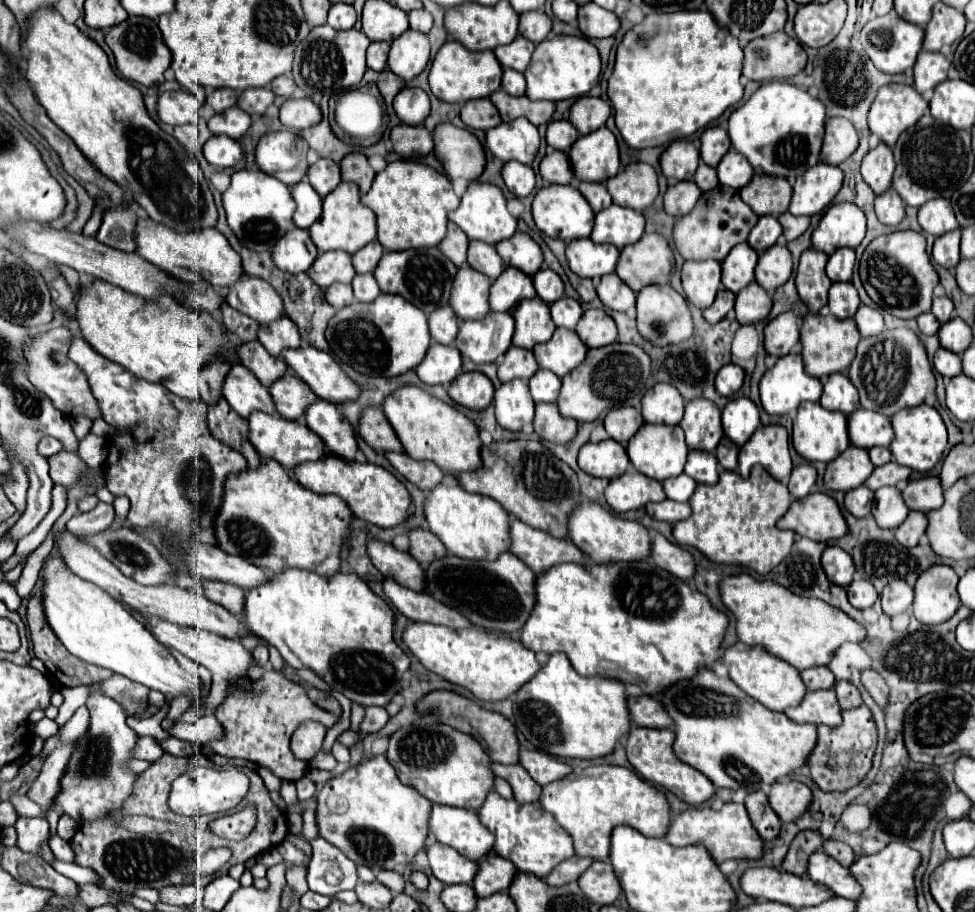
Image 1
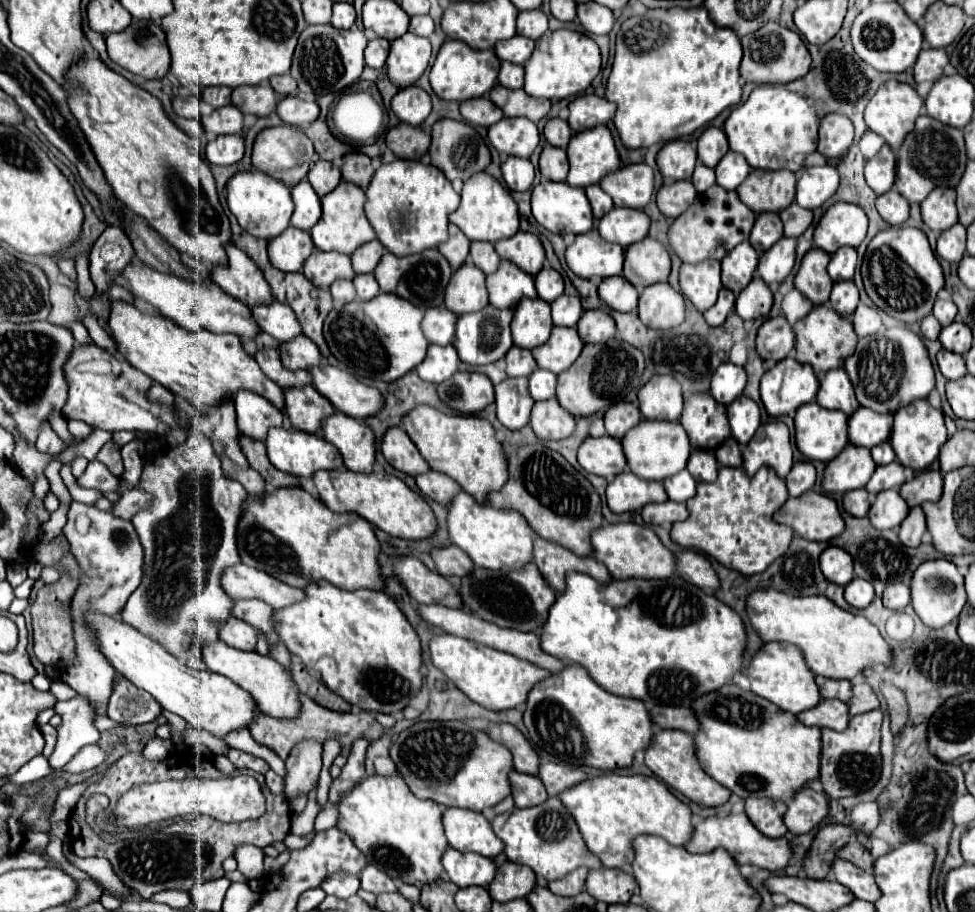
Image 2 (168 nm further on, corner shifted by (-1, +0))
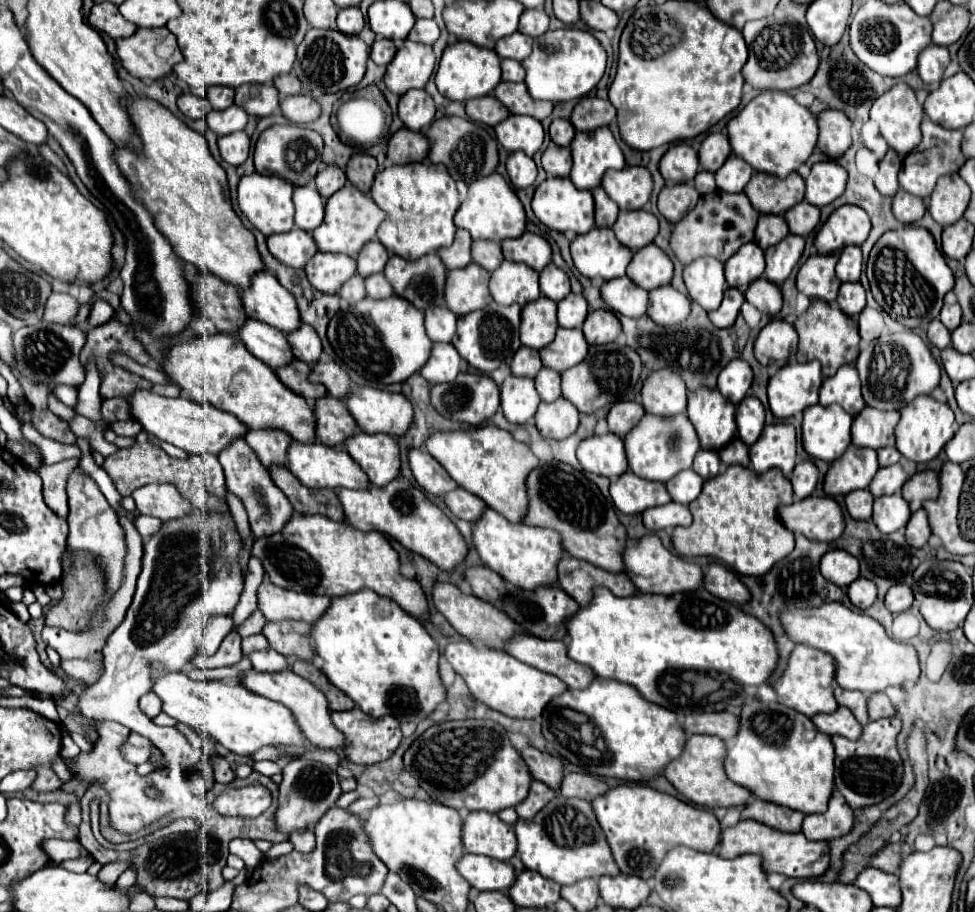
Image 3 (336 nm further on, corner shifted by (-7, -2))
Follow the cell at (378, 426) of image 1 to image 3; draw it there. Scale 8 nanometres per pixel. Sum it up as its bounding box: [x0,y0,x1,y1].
[407,449,457,495]

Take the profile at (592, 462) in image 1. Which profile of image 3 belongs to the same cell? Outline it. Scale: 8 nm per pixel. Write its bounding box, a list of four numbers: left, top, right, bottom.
[577,433,627,477]

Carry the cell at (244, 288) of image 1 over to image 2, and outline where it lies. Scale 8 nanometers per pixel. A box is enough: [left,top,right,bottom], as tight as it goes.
[251,303,301,343]

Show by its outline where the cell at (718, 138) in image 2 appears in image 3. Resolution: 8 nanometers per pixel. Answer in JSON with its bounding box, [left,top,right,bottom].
[699,133,731,173]

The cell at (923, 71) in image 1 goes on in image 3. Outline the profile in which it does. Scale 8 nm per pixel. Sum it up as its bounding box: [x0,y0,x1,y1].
[919,45,949,85]

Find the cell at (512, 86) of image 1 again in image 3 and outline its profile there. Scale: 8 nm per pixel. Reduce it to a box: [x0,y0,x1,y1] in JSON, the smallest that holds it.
[501,59,525,83]

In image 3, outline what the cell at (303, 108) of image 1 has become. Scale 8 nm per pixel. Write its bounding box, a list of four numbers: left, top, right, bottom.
[281,95,321,125]

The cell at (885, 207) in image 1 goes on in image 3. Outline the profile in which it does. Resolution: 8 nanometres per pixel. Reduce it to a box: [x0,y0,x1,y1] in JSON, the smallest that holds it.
[891,189,925,225]

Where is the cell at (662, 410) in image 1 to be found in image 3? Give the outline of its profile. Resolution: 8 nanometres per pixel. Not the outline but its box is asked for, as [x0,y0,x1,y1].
[641,371,687,417]

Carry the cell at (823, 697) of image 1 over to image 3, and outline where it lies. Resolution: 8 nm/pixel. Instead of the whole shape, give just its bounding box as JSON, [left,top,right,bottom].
[811,707,861,739]

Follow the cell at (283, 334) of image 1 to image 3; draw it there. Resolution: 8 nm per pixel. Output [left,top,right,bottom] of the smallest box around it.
[309,361,351,399]

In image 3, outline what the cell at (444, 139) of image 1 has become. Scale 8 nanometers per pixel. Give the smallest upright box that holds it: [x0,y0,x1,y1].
[427,117,499,183]

